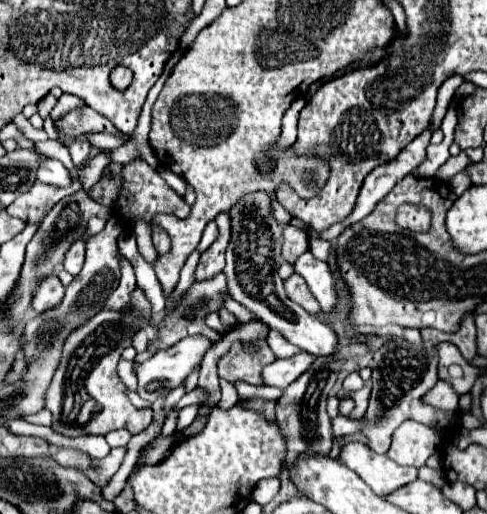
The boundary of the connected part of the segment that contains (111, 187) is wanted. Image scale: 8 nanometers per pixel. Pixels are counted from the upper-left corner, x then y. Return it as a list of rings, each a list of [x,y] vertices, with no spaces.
[[[111,163],[107,175],[103,173],[99,183],[89,189],[89,197],[99,201],[101,205],[113,205],[117,201],[117,197],[119,197],[121,187],[123,187],[123,183],[121,183],[121,165]]]

